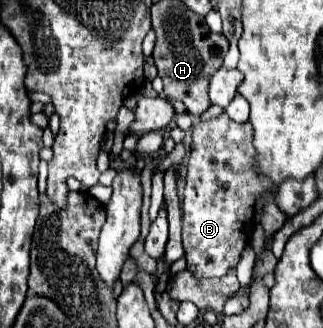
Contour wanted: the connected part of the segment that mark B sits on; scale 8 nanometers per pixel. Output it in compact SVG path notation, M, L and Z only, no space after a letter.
M220 114L206 122L198 120L192 126L192 148L182 200L182 242L188 262L186 268L196 278L222 278L240 262L244 248L250 244L256 194L272 186L268 178L256 176L252 166L254 146L252 126L248 122L236 124L226 114Z

